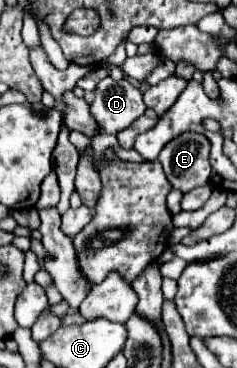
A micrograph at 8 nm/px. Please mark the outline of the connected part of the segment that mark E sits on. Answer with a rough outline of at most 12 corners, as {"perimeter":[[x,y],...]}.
{"perimeter":[[186,131],[158,155],[182,193],[208,183],[210,141]]}

